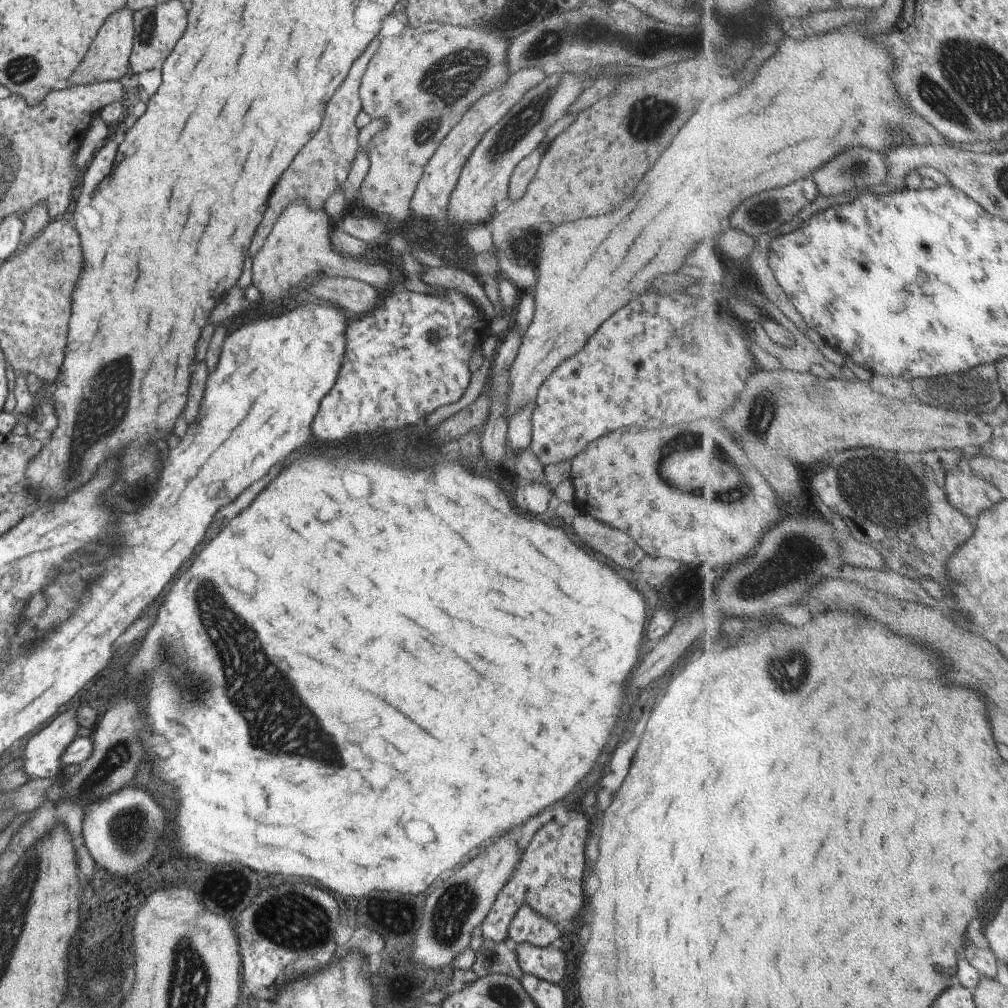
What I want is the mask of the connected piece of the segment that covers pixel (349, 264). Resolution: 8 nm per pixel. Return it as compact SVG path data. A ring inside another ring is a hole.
M302 199L299 200L299 202L295 202L295 204L291 204L291 206L287 206L287 208L283 210L283 214L277 218L273 230L269 232L265 244L261 246L259 254L255 254L253 266L251 266L251 272L253 272L251 284L257 288L257 292L259 292L259 296L261 296L261 300L263 300L265 304L277 304L277 302L281 302L281 300L289 294L289 290L291 290L293 286L300 286L310 273L323 273L331 277L339 278L351 277L369 283L377 290L389 288L389 270L385 266L380 263L372 266L369 263L366 264L363 260L359 262L357 259L344 257L331 248L329 233L334 225L329 224L331 221L333 220L329 219L323 213L322 208L311 211L306 206L306 202Z

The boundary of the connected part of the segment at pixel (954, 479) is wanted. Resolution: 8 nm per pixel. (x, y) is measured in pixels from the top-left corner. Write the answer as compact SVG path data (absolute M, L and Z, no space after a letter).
M958 466L947 474L945 489L952 505L972 521L972 518L979 518L980 514L986 509L992 509L996 504L1000 504L1001 501L1005 500L1005 494L995 485L973 473L969 473L968 471L963 472Z

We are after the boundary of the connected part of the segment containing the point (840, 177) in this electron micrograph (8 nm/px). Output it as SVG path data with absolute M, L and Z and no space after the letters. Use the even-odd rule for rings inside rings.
M857 147L841 153L813 176L821 194L837 196L849 190L863 190L877 186L887 176L886 158L877 151Z

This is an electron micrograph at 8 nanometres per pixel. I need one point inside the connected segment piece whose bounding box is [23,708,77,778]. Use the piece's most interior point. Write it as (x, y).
(41, 756)

